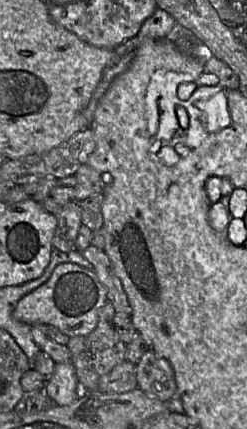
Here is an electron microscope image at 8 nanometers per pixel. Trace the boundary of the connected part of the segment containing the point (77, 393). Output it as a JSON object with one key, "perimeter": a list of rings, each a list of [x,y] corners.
{"perimeter":[[[72,362],[56,363],[45,392],[58,406],[69,405],[81,397],[81,388]]]}

